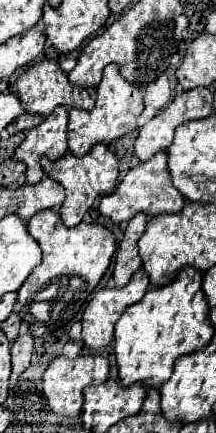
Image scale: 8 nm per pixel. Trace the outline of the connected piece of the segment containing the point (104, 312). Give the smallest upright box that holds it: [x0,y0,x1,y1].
[83,268,149,348]

